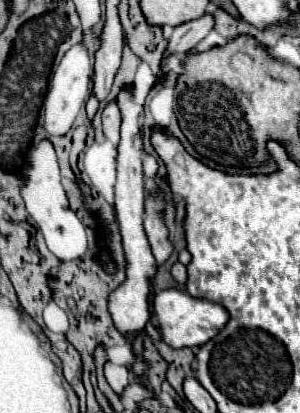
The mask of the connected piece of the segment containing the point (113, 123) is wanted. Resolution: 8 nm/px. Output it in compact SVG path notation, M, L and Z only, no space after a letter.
M108 102L102 112L102 124L104 124L104 136L114 146L118 146L118 140L120 140L121 121L120 110L118 110L116 102Z

